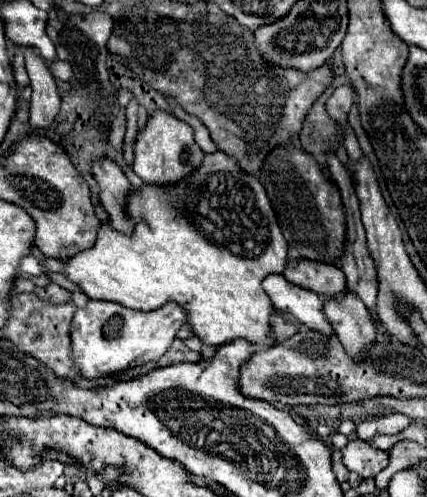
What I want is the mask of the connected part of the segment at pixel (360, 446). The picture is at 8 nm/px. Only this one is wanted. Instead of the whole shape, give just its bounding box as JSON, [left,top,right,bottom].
[341,440,389,478]

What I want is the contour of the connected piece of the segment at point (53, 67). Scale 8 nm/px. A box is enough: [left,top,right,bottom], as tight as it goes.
[49,58,73,82]

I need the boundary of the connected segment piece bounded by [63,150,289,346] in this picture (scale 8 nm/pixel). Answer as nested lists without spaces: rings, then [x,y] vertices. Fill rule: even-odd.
[[[217,150],[215,154],[205,154],[203,166],[193,176],[189,176],[189,180],[185,180],[181,184],[175,184],[175,186],[149,186],[149,184],[143,184],[141,192],[133,192],[129,196],[127,214],[135,222],[135,230],[133,230],[131,238],[125,236],[125,234],[121,234],[121,232],[117,232],[109,224],[101,224],[95,246],[91,250],[83,250],[77,256],[73,256],[71,260],[63,262],[63,266],[67,270],[65,276],[71,282],[79,284],[83,288],[83,292],[89,298],[93,298],[93,300],[109,300],[109,302],[117,302],[117,304],[133,308],[133,310],[143,310],[143,312],[151,312],[151,310],[157,310],[157,308],[161,308],[161,306],[165,306],[169,302],[175,302],[175,304],[179,304],[185,310],[187,324],[191,326],[191,332],[203,344],[209,344],[209,346],[221,346],[221,344],[231,342],[235,338],[245,338],[253,346],[275,346],[275,340],[271,336],[271,322],[269,322],[271,314],[275,312],[275,306],[269,300],[269,296],[265,294],[265,290],[261,288],[261,280],[265,276],[269,276],[269,274],[283,274],[285,266],[289,264],[287,242],[285,242],[283,232],[281,232],[281,228],[277,224],[273,206],[269,204],[269,198],[265,196],[265,188],[261,188],[261,184],[259,184],[259,180],[255,176],[249,176],[249,174],[241,172],[241,168],[239,168],[239,164],[237,164],[237,160],[233,156],[227,156],[221,150]]]

